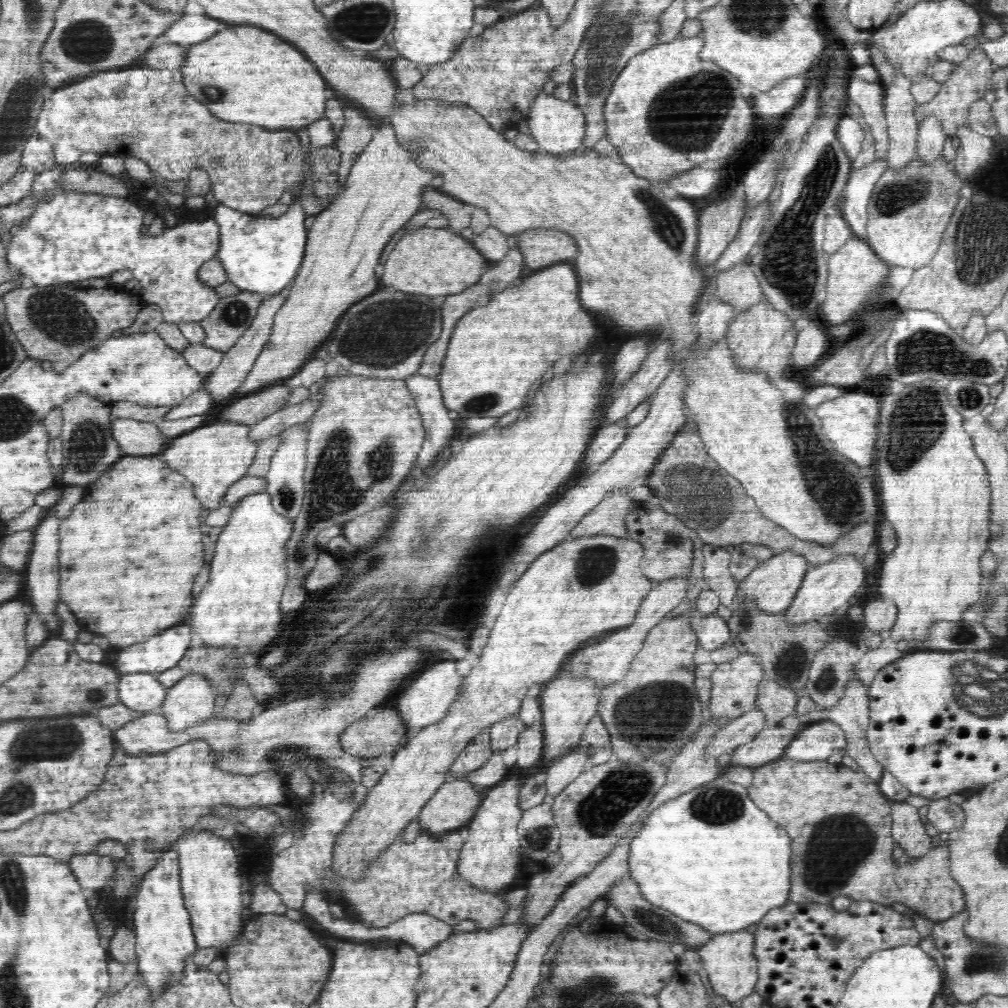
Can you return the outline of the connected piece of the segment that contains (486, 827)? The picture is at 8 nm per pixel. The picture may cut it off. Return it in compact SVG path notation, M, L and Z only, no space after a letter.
M516 776L516 780L505 778L494 785L466 827L468 837L459 852L457 873L462 876L462 880L482 892L505 891L518 874L518 864L522 863L524 857L517 834L517 825L523 815L523 810L518 806L522 782Z

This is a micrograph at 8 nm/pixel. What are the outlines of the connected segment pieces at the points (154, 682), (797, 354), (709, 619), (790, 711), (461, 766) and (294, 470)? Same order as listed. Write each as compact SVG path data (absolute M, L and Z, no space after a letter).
M137 672L134 674L121 675L119 680L119 702L128 708L140 713L151 713L156 711L164 700L168 689L160 683L156 672Z
M812 318L797 334L796 346L791 354L791 364L798 369L813 366L818 360L822 360L828 348L830 348L830 342L826 332L820 330L816 326L816 320Z
M717 613L702 616L697 625L693 625L699 646L704 650L718 650L730 641L729 626Z
M765 678L758 690L756 707L766 715L767 726L778 726L782 719L794 714L800 697L799 692L784 689L773 680Z
M489 728L475 736L466 746L466 749L454 760L449 769L450 774L461 774L464 778L468 772L478 770L489 760L491 751L491 736Z
M304 423L289 426L281 438L284 442L272 453L267 480L267 493L272 497L274 510L289 519L295 519L302 510L305 496L304 474L306 470L306 444L308 444L308 426Z

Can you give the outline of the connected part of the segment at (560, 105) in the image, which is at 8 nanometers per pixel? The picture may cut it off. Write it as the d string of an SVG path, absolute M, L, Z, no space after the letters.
M539 92L540 96L534 98L530 105L530 112L526 118L531 135L538 142L540 152L551 155L565 155L576 151L586 136L586 121L582 109L574 103L574 100L558 100L553 94Z

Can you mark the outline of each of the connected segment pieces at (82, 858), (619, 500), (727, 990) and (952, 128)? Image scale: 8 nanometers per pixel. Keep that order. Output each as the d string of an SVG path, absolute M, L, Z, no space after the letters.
M98 853L74 855L68 862L82 890L88 893L102 890L110 882L115 864L116 861L111 856L102 856Z
M629 488L609 492L571 530L568 538L606 535L627 537L626 516L638 504L628 495Z
M746 929L713 935L697 952L700 955L708 982L718 996L723 996L730 1004L738 1004L746 996L755 992L759 977L758 962L753 955L754 935Z
M976 47L966 56L966 60L957 65L948 80L941 84L940 92L930 102L915 106L913 112L915 119L920 123L922 120L930 118L930 116L935 116L939 118L943 125L946 137L956 136L958 128L969 126L968 114L970 114L970 106L976 100L985 97L987 85L992 79L994 71L995 67L991 63L990 58L980 47Z

